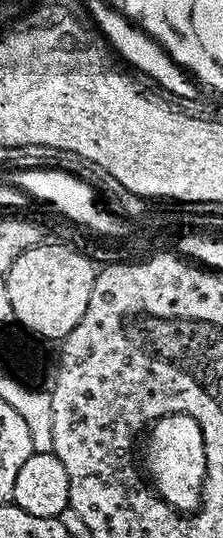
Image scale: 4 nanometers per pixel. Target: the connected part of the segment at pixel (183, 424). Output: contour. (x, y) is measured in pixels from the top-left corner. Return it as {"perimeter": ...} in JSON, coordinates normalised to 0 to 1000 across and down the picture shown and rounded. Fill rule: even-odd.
{"perimeter":[[[744,771],[682,788],[668,809],[646,875],[691,911],[798,950],[883,950],[906,931],[906,896],[924,892],[924,836],[897,790],[839,771]]]}

